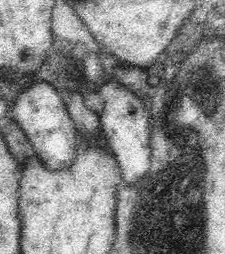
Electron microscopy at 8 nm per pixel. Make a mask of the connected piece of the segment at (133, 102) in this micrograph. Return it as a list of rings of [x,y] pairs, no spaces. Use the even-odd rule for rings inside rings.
[[[109,79],[107,84],[98,86],[98,89],[99,96],[105,103],[103,112],[100,114],[100,123],[108,146],[119,166],[122,186],[137,184],[146,176],[151,164],[152,134],[148,117],[149,109],[145,108],[145,104],[135,93],[127,91],[117,80]]]

